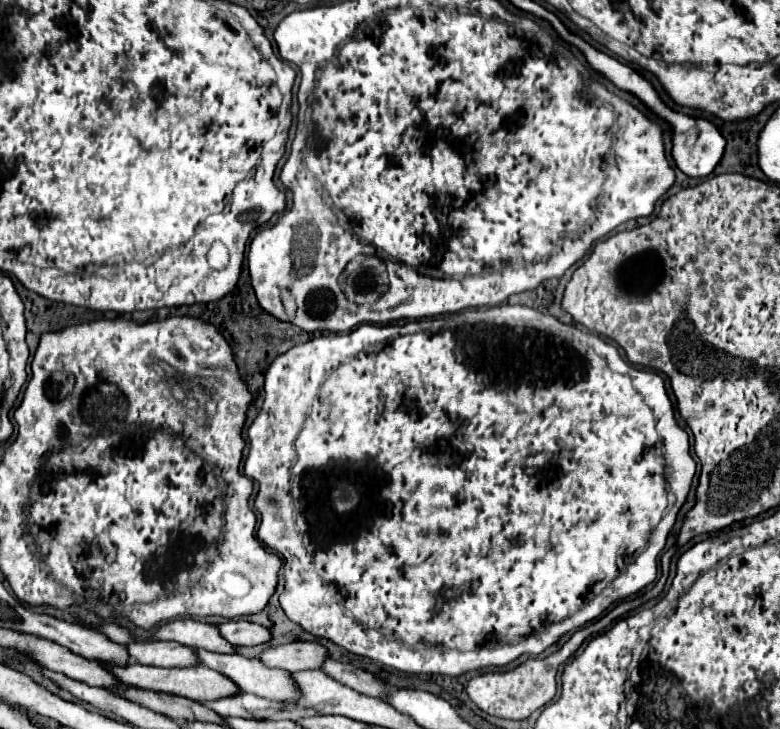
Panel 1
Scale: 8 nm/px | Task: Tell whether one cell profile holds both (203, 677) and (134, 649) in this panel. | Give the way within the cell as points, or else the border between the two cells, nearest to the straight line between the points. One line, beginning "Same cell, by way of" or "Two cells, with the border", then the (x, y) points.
Two cells, with the border (133, 662), (142, 665), (158, 666), (161, 668), (190, 668), (197, 667), (202, 663)

